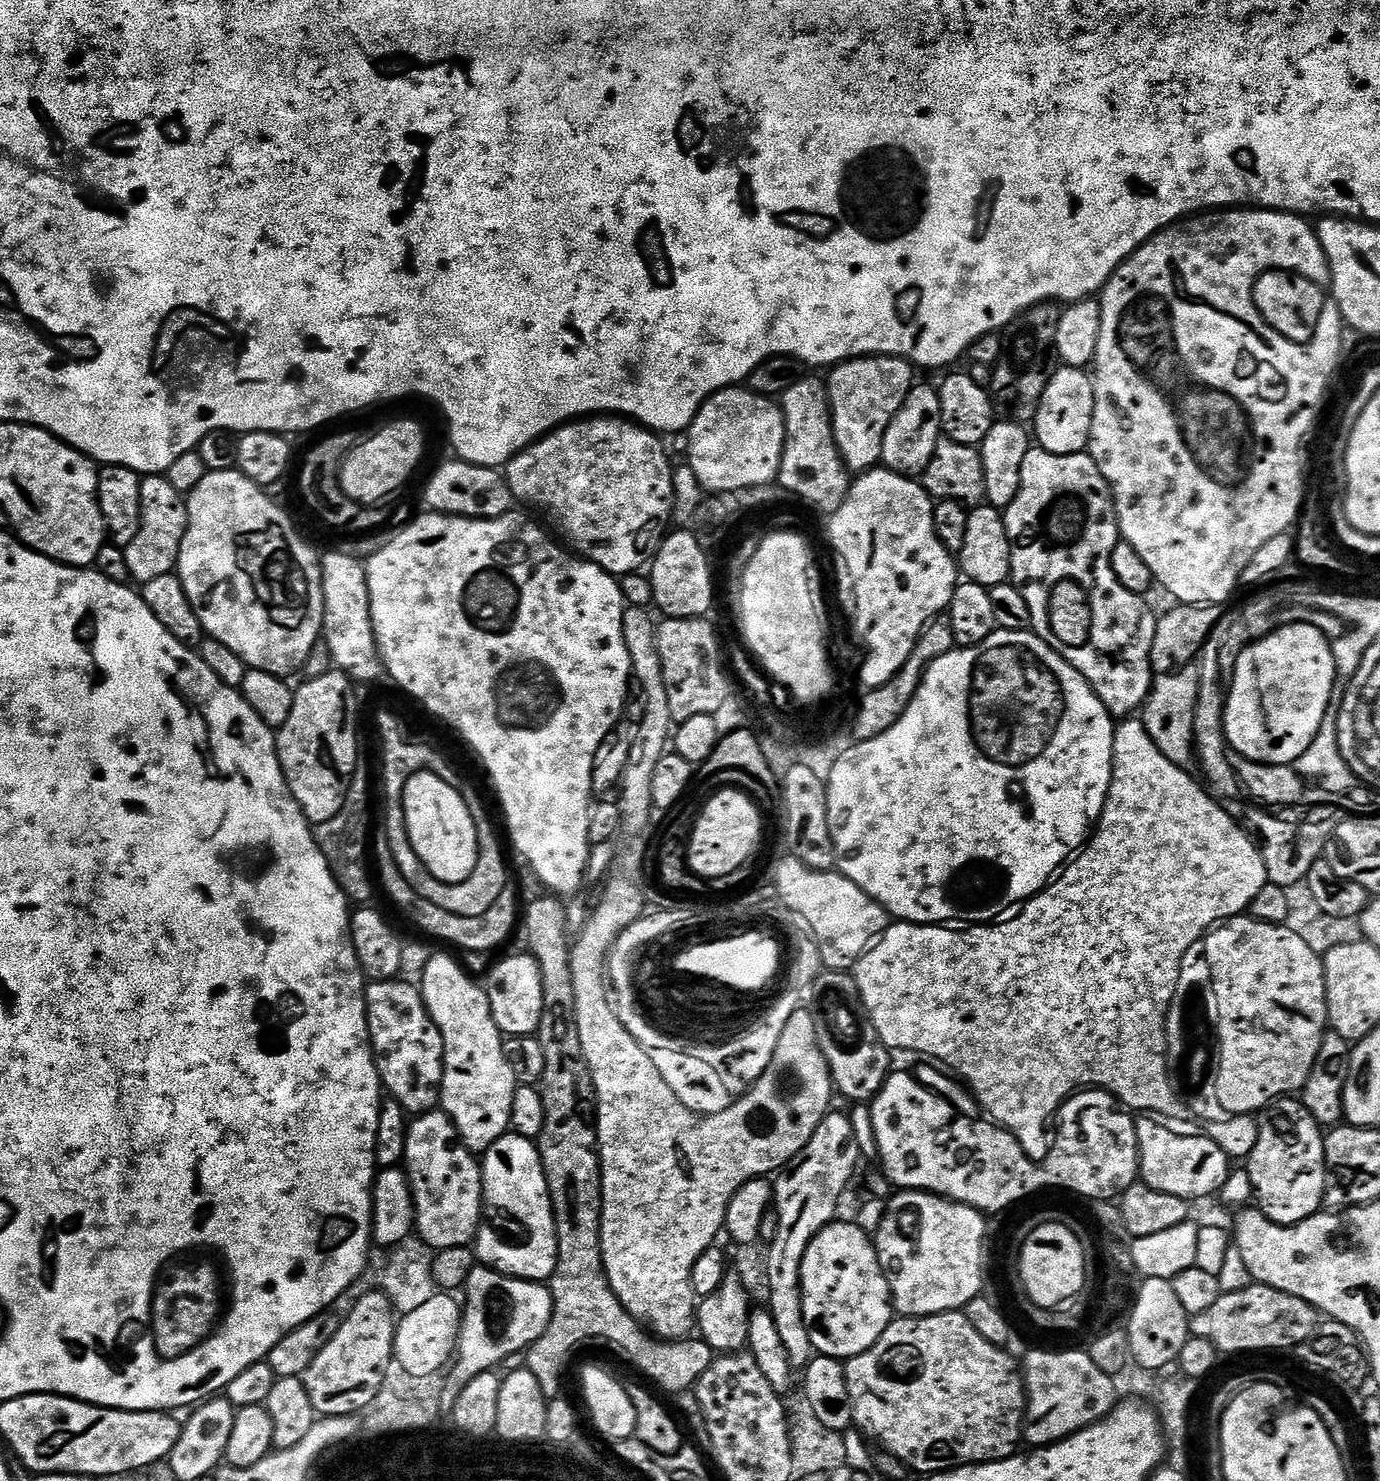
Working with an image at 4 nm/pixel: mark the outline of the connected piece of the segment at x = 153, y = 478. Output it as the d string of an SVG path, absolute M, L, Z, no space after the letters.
M148 474L142 479L142 522L134 542L124 548L126 566L130 566L132 580L143 586L162 574L176 572L182 538L188 525L188 501L185 493L170 486L167 475Z

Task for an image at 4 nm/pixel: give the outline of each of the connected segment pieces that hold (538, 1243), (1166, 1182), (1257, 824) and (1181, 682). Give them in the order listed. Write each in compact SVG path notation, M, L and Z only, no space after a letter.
M505 1134L483 1153L482 1171L486 1222L481 1223L474 1241L477 1261L503 1276L551 1281L556 1269L558 1238L539 1147L521 1136Z
M1156 1118L1136 1120L1140 1147L1139 1179L1154 1190L1162 1190L1162 1194L1174 1194L1189 1202L1204 1200L1207 1196L1215 1197L1222 1191L1230 1173L1230 1157L1226 1150L1222 1150L1222 1146L1218 1146L1218 1142L1206 1134L1187 1136L1164 1124L1167 1123Z
M1240 803L1231 805L1231 816L1256 843L1256 849L1262 854L1262 862L1266 866L1268 882L1289 890L1295 889L1295 884L1303 885L1308 879L1310 866L1314 866L1314 862L1323 857L1324 847L1332 837L1333 821L1316 820L1313 824L1291 824L1288 820L1279 820L1276 817L1279 815L1269 814L1251 803L1248 803L1249 805Z
M1193 662L1185 668L1179 668L1165 676L1156 676L1152 681L1152 689L1142 705L1142 719L1146 734L1162 750L1170 762L1180 768L1192 770L1197 767L1195 742L1195 706L1199 698L1200 666Z

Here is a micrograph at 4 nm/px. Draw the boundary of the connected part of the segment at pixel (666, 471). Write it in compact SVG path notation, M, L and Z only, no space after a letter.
M611 414L581 418L555 428L526 450L516 453L506 465L513 501L529 504L544 516L573 544L583 559L596 564L611 576L623 578L639 573L655 556L661 540L673 523L674 464L664 453L657 433L639 424Z

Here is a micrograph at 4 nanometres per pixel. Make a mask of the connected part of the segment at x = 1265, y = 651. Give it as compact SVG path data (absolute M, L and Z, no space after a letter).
M1284 624L1275 630L1270 631L1268 635L1258 640L1253 640L1248 647L1244 648L1237 658L1237 666L1233 671L1233 678L1230 687L1226 692L1226 703L1224 706L1224 736L1227 740L1227 747L1232 752L1242 754L1251 760L1259 760L1269 764L1290 764L1295 765L1298 758L1302 758L1302 754L1306 754L1306 750L1310 746L1310 742L1314 742L1314 738L1318 734L1318 730L1324 723L1328 712L1328 703L1332 700L1332 691L1336 688L1336 656L1332 653L1334 648L1333 641L1327 640L1322 634L1322 630L1318 630L1314 626L1306 626L1305 624Z

